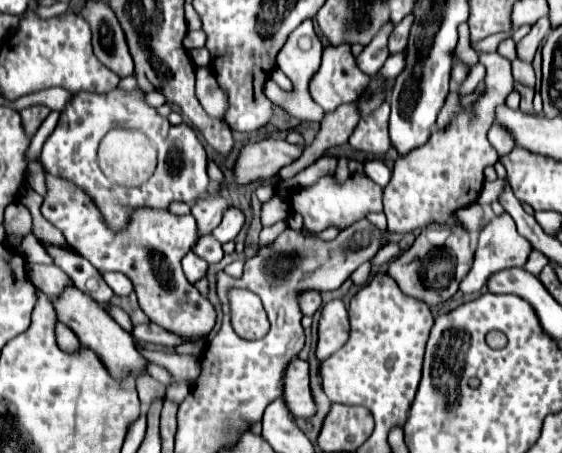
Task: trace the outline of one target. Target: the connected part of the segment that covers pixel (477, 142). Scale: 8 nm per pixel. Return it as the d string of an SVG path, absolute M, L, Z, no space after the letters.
M497 52L479 54L479 62L485 66L483 94L471 106L463 108L443 130L435 130L425 146L415 148L395 162L391 182L383 194L387 228L391 232L421 230L425 224L449 220L459 208L477 202L483 188L483 170L499 160L499 154L487 140L487 130L495 122L495 108L505 104L505 98L513 92L511 62Z

